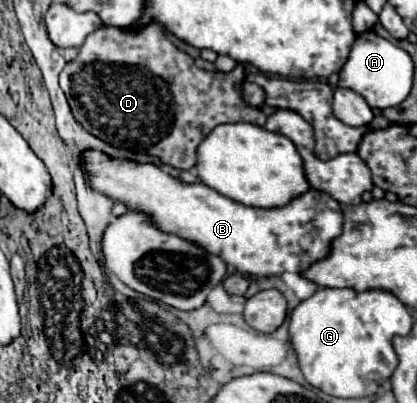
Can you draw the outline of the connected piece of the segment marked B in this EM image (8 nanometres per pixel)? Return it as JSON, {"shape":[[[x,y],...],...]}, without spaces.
{"shape":[[[86,151],[84,153],[84,165],[86,165],[86,171],[90,175],[90,185],[96,191],[100,191],[100,193],[104,193],[116,201],[122,201],[132,211],[148,213],[152,217],[152,221],[162,231],[180,235],[180,237],[196,243],[198,247],[206,249],[208,253],[222,257],[228,265],[236,267],[240,273],[246,273],[246,275],[270,277],[270,275],[280,275],[284,271],[300,273],[306,267],[310,267],[314,261],[322,259],[328,253],[332,239],[342,233],[340,203],[334,201],[330,195],[316,191],[316,189],[310,189],[308,193],[292,199],[286,207],[256,209],[256,207],[246,207],[238,201],[232,201],[232,199],[220,195],[218,191],[214,191],[202,183],[188,185],[180,179],[172,179],[170,175],[162,173],[160,167],[154,167],[150,163],[138,165],[132,161],[116,161],[116,159],[110,159],[98,151]]]}

